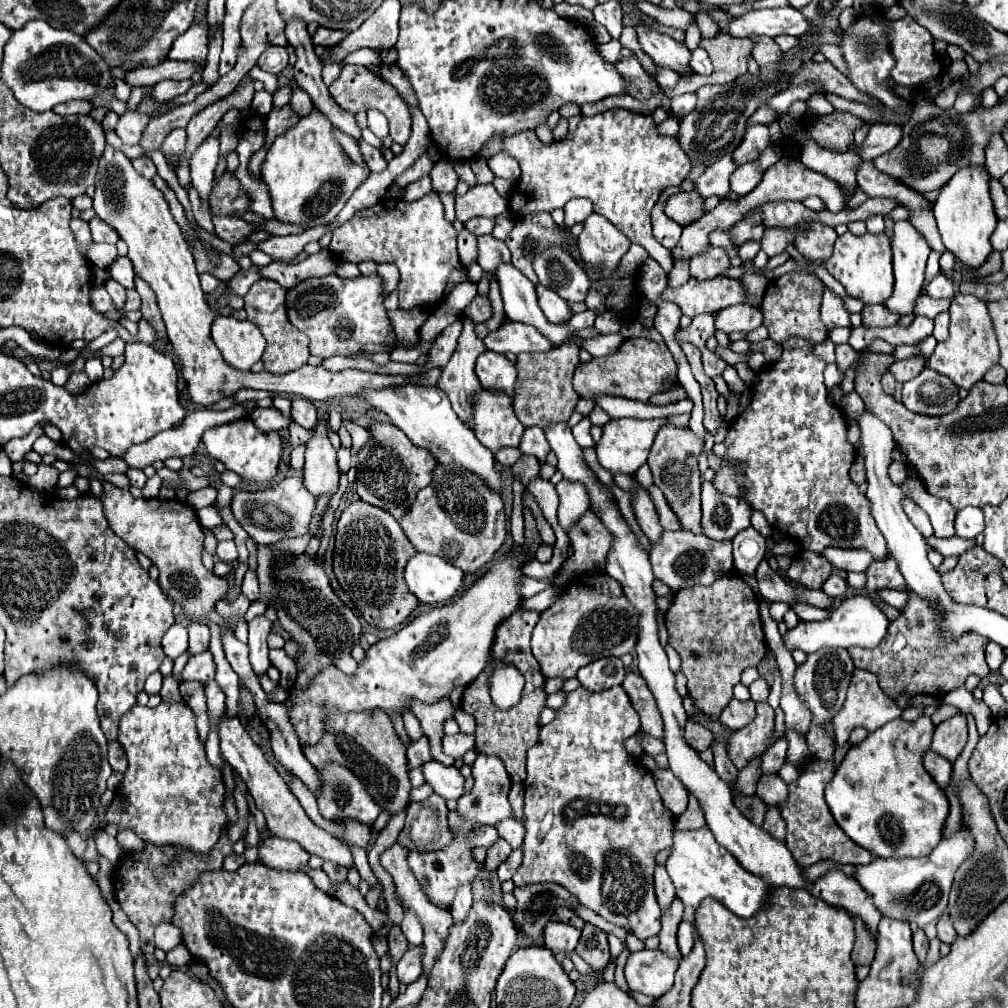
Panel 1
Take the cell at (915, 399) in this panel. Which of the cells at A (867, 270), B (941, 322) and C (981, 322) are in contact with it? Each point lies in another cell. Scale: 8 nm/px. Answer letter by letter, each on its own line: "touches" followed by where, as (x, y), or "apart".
A: apart
B: apart
C: touches (942, 374)

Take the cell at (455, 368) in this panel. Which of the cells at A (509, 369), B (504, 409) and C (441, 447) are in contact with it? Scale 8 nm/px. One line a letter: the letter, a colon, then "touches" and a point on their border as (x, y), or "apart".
A: touches (475, 370)
B: touches (470, 406)
C: touches (452, 407)

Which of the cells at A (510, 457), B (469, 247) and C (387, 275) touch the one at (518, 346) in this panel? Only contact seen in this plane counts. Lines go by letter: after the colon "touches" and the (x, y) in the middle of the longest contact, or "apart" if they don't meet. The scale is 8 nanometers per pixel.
A: apart
B: apart
C: apart

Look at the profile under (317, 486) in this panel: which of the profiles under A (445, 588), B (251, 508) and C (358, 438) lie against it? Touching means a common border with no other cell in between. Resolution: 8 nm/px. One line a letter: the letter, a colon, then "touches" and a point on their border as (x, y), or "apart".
A: apart
B: touches (307, 490)
C: apart

